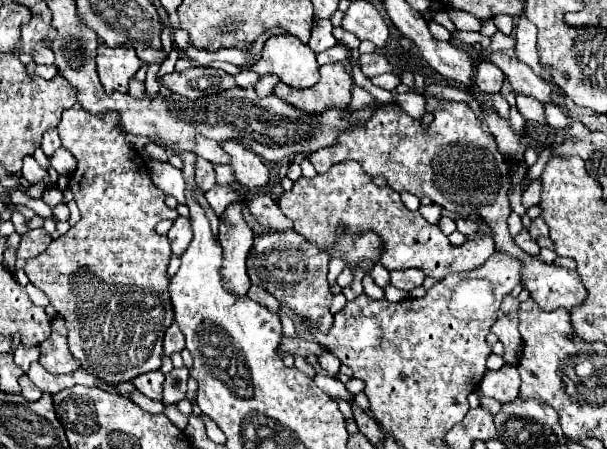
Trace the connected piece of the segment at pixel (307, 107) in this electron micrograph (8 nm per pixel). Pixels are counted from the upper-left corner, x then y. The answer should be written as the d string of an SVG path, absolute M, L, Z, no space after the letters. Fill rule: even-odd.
M321 66L319 68L319 82L305 90L289 90L283 82L273 88L273 94L279 96L283 102L295 106L305 114L323 114L331 106L347 108L351 102L351 88L353 80L341 66Z

